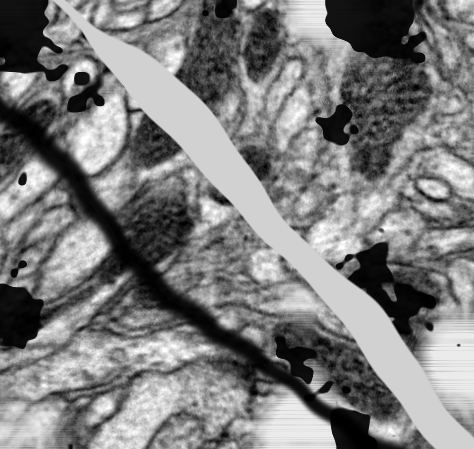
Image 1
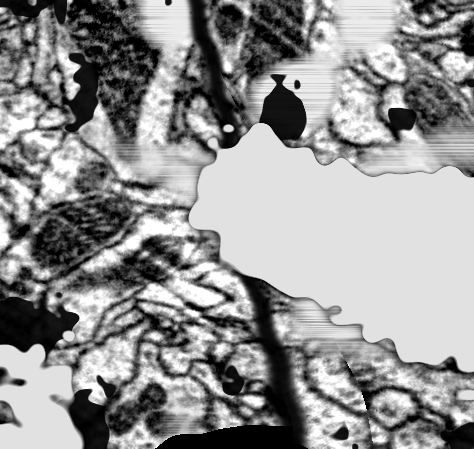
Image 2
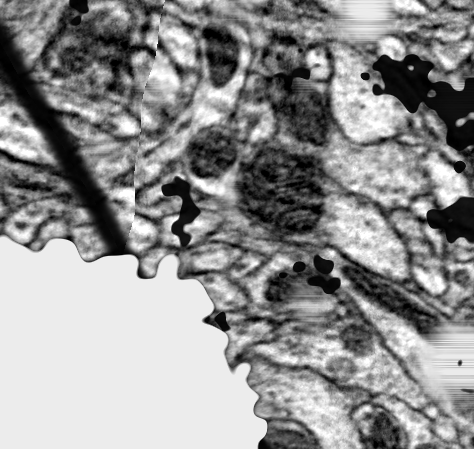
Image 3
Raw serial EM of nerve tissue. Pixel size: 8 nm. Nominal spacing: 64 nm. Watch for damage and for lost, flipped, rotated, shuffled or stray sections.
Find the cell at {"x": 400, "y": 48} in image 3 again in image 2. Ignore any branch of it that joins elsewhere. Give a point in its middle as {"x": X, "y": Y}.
{"x": 381, "y": 56}

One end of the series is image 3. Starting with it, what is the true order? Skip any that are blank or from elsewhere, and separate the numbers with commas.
3, 1, 2

